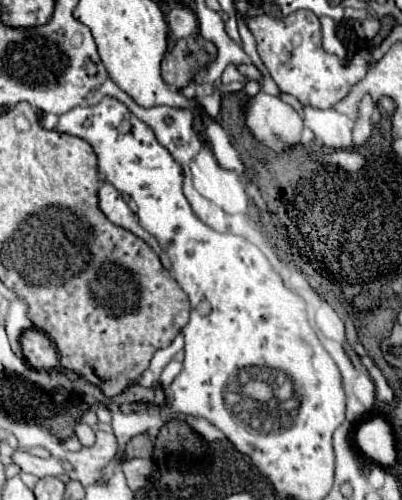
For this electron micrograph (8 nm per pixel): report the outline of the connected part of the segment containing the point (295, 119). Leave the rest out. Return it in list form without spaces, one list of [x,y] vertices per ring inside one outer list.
[[[265,92],[249,101],[247,126],[253,136],[275,152],[285,146],[299,144],[301,134],[313,134],[304,124],[304,118],[279,98],[271,98]]]

